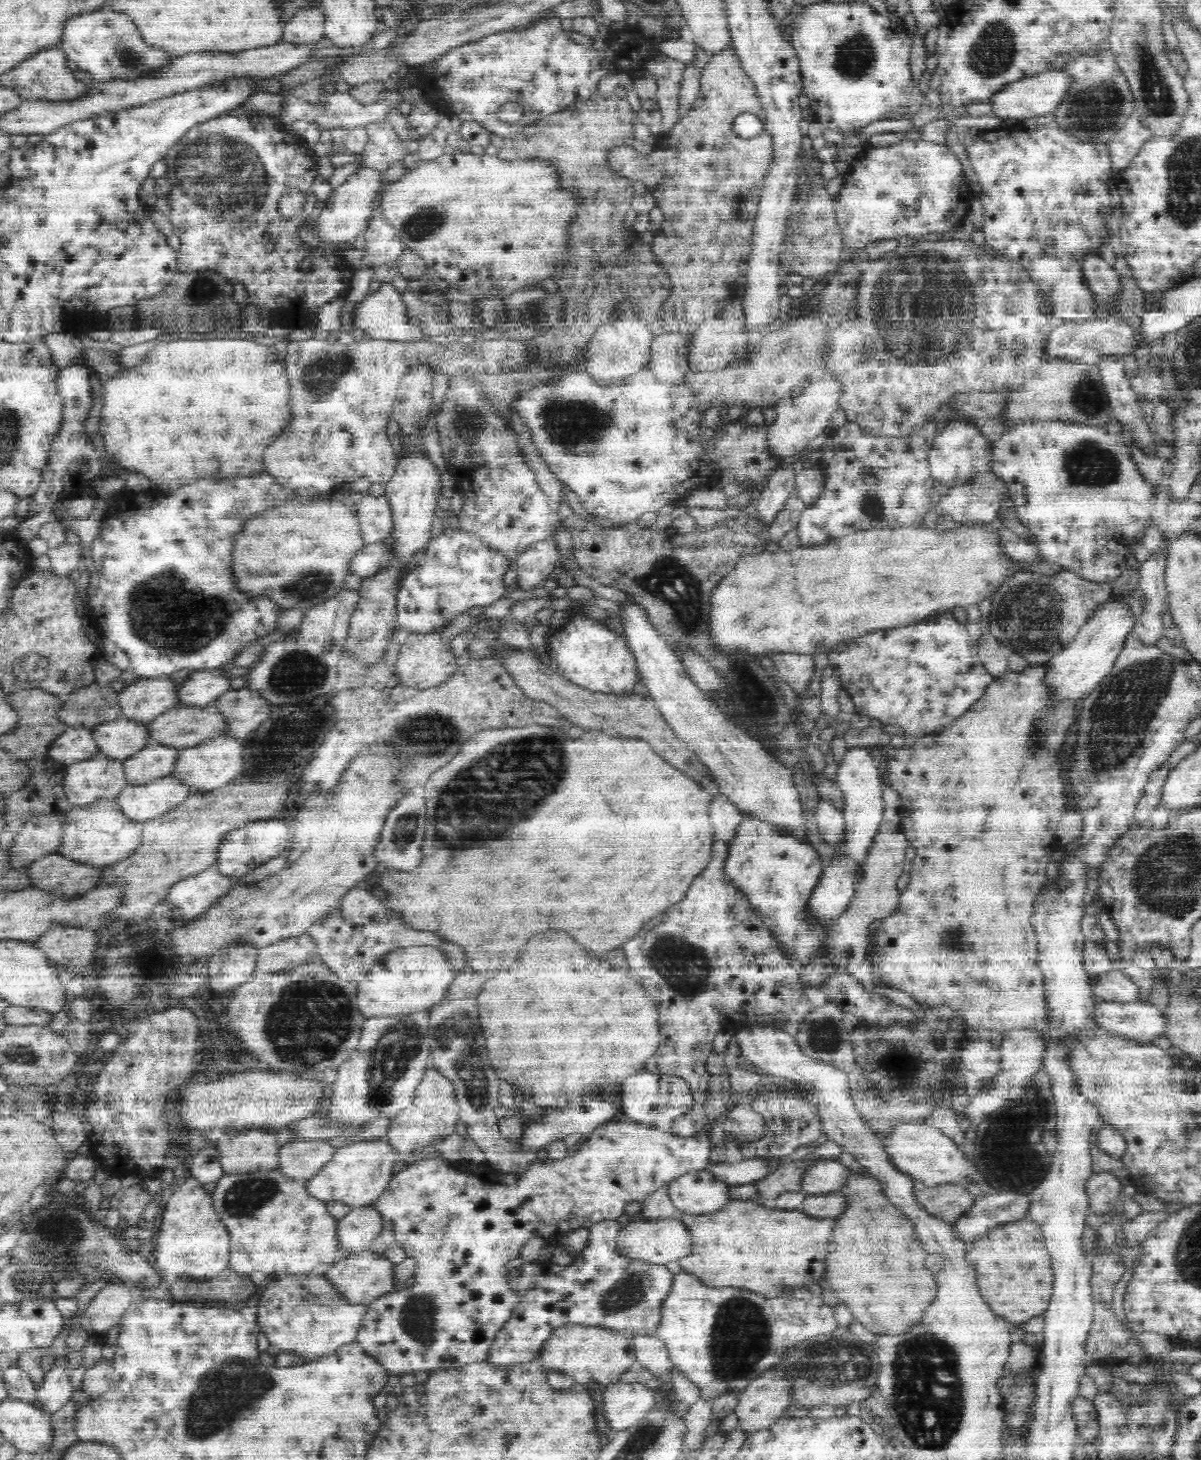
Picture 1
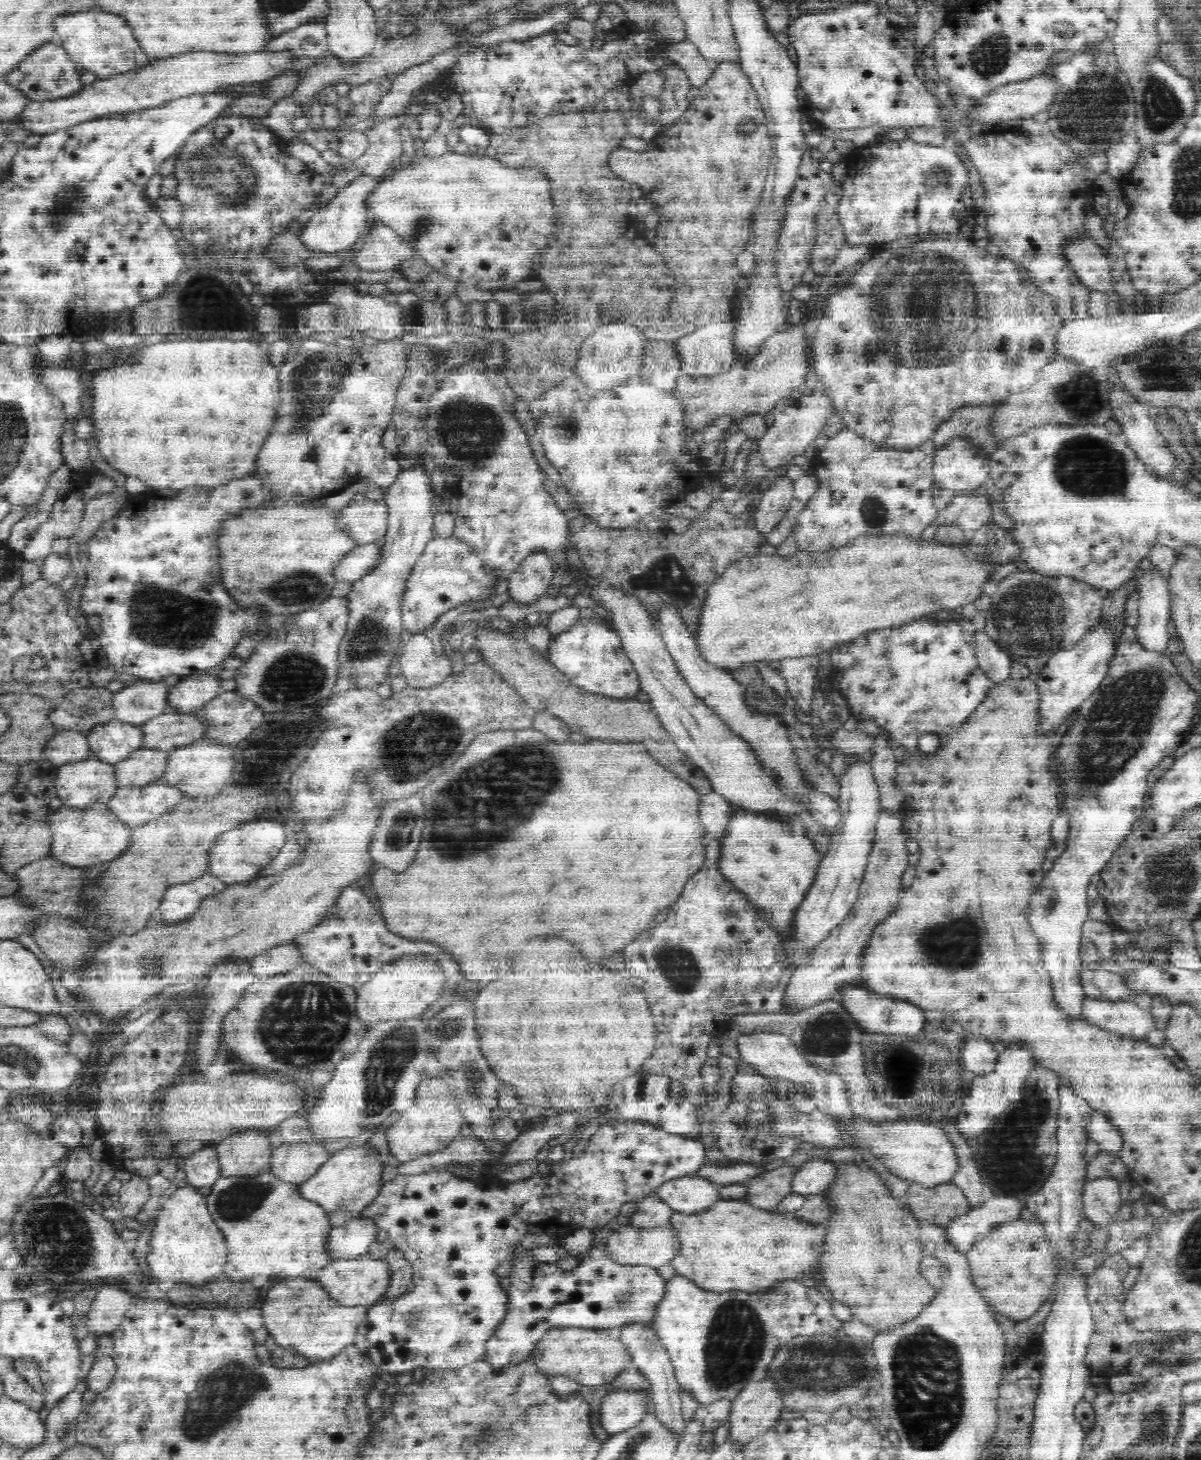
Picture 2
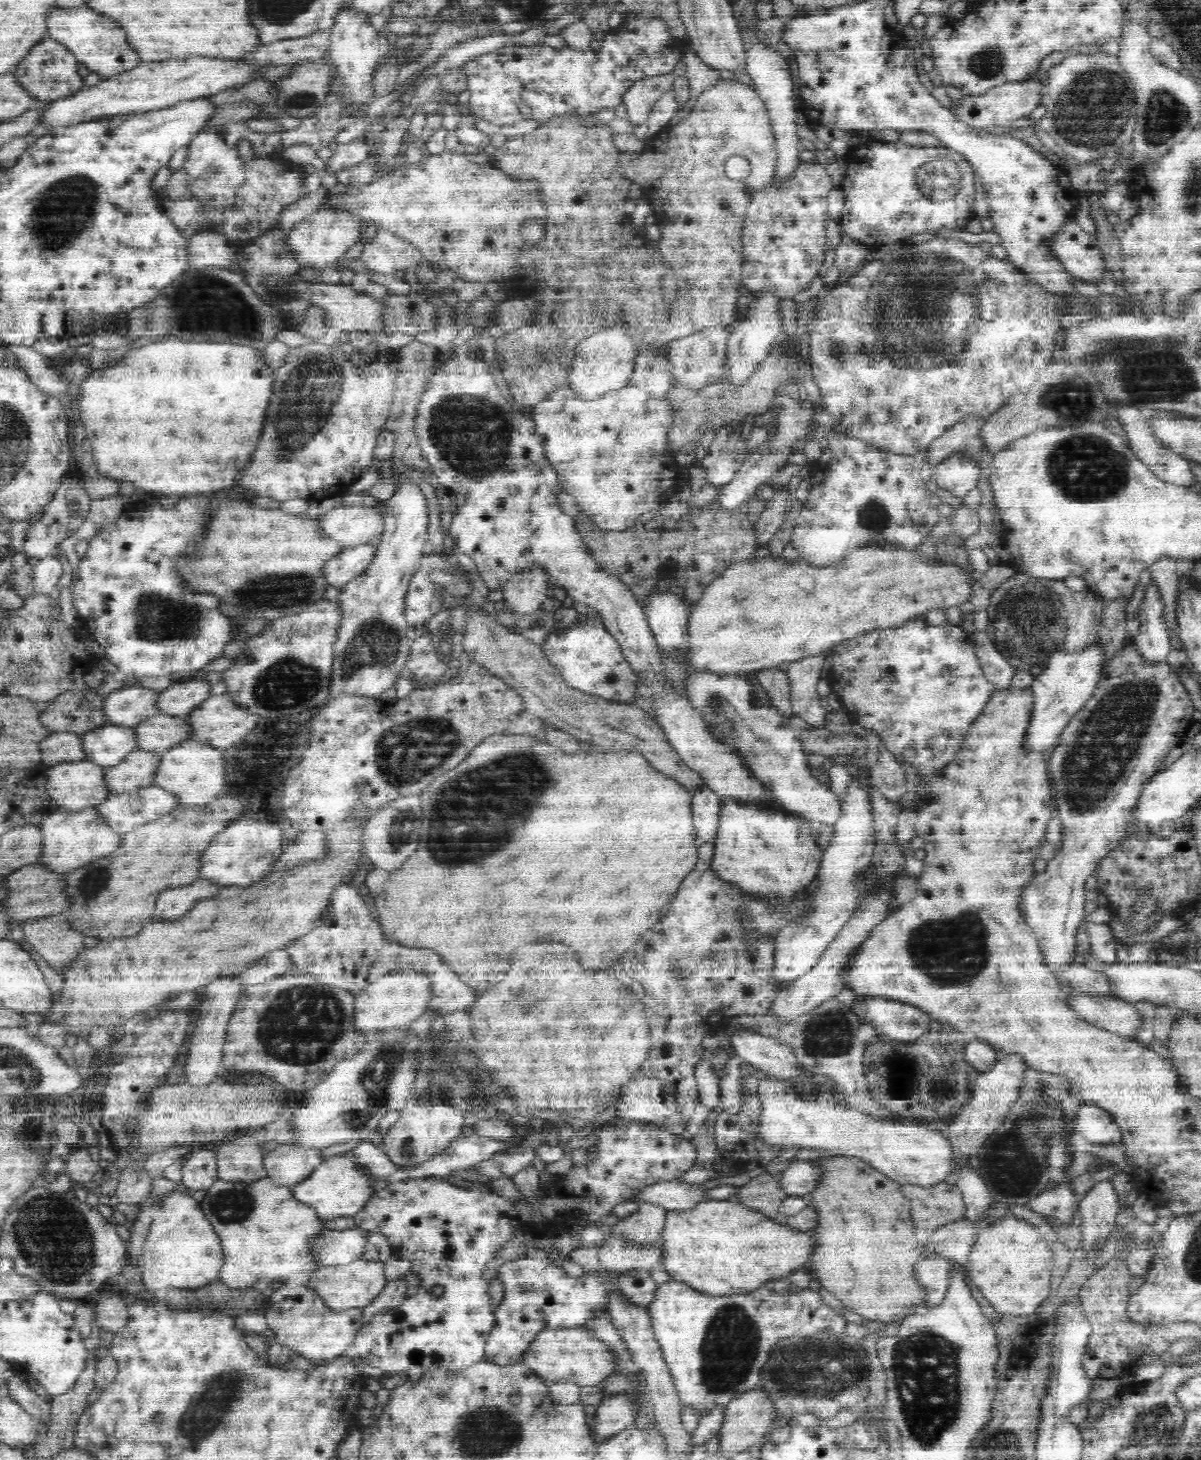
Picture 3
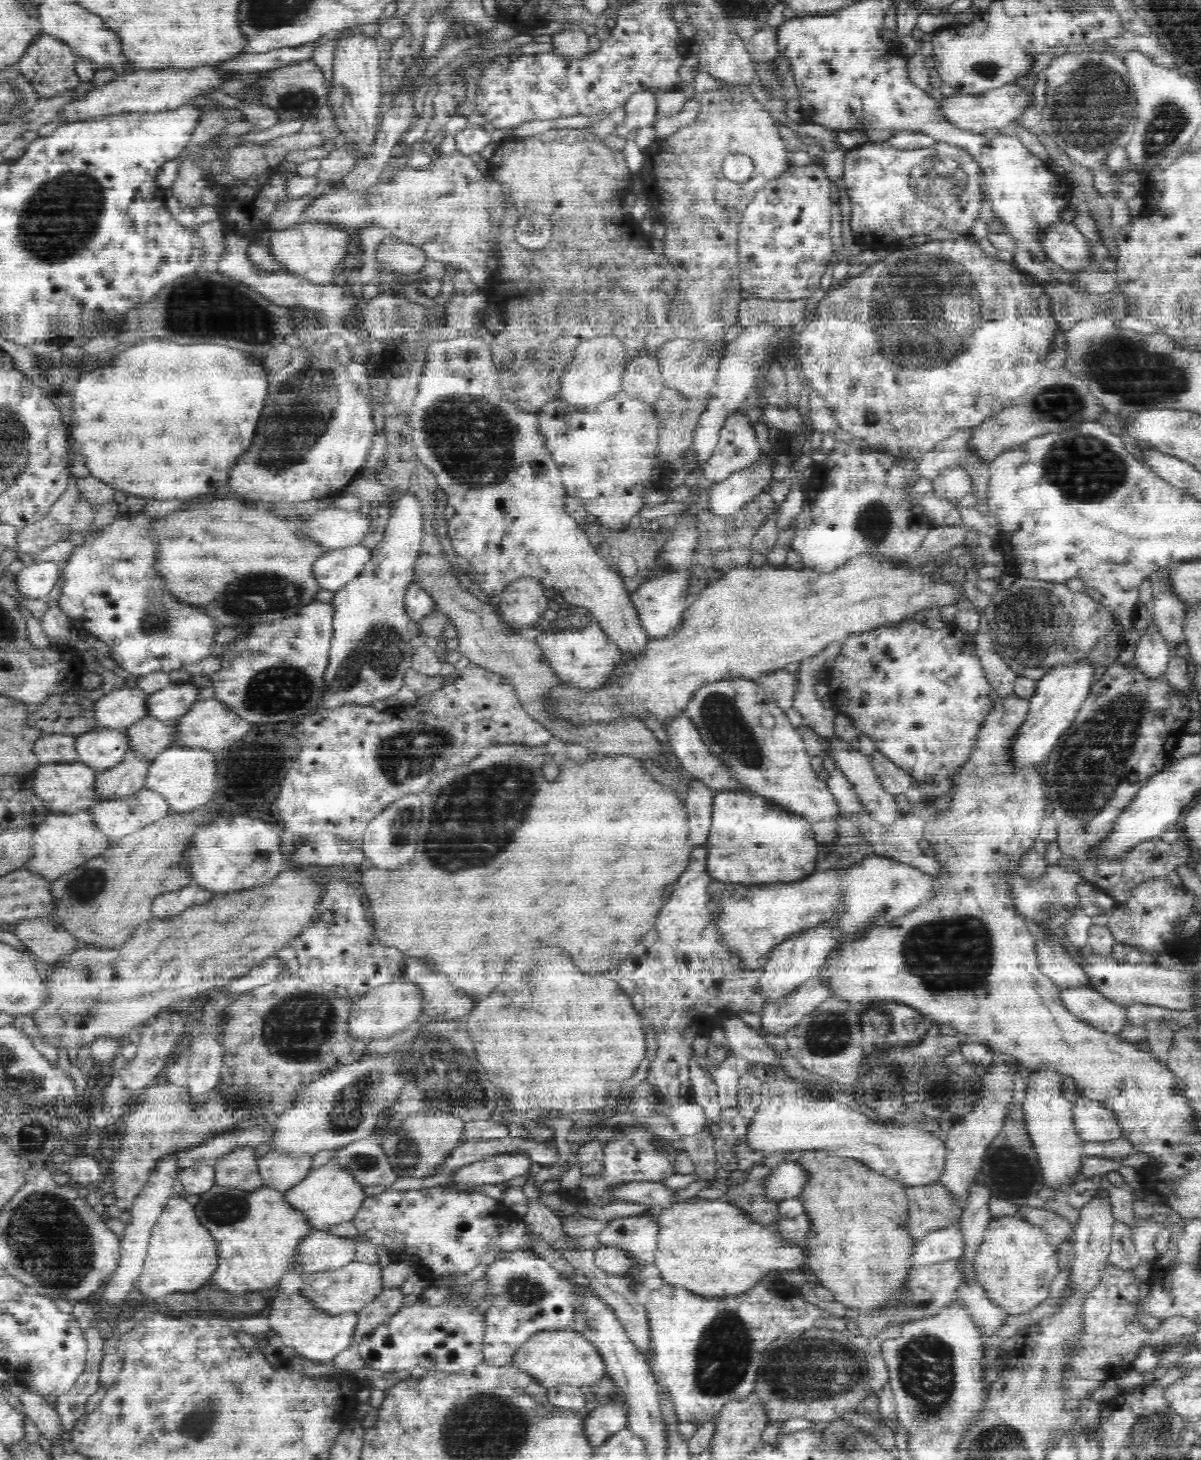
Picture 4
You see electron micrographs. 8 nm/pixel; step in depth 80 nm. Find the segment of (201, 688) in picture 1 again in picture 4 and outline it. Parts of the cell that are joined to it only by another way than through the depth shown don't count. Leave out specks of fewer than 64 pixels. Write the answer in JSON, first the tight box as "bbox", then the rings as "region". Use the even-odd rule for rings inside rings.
{"bbox":[149,682,201,719],"region":[[[191,682],[170,683],[163,689],[156,691],[149,698],[149,714],[160,719],[173,719],[183,717],[192,708],[195,702],[200,701],[201,690]]]}

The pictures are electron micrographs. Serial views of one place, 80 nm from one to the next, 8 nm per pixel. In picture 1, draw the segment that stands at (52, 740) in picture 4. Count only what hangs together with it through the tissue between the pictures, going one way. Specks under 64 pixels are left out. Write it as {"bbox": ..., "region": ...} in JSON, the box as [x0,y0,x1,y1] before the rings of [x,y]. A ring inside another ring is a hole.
{"bbox":[48,726,100,765],"region":[[[74,726],[62,733],[50,747],[48,755],[66,765],[78,761],[85,761],[100,752],[94,738],[93,729],[84,726]]]}

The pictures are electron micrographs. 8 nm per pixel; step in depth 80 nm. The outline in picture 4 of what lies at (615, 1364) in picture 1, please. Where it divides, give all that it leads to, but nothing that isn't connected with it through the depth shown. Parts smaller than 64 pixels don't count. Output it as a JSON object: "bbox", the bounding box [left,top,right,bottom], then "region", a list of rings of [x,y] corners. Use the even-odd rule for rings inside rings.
{"bbox":[514,1328,608,1388],"region":[[[573,1328],[534,1333],[529,1341],[517,1350],[514,1363],[533,1375],[546,1388],[556,1386],[556,1384],[590,1387],[608,1376],[605,1357],[596,1343],[590,1342],[580,1330]]]}

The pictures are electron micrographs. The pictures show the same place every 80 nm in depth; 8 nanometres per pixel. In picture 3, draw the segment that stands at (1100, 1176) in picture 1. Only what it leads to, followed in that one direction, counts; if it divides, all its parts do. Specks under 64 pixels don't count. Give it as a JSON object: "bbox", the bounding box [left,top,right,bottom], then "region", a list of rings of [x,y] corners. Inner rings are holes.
{"bbox":[1079,1179,1121,1250],"region":[[[1110,1179],[1099,1181],[1086,1192],[1079,1206],[1085,1250],[1096,1242],[1105,1242],[1106,1236],[1117,1224],[1120,1211],[1121,1199]]]}

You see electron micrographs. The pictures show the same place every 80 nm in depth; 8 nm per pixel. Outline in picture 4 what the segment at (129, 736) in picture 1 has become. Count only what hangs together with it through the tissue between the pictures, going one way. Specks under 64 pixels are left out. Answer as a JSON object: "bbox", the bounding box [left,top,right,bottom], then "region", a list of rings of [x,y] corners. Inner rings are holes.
{"bbox":[77,728,131,772],"region":[[[96,728],[77,736],[80,762],[85,762],[99,772],[120,764],[131,750],[128,731],[118,728]]]}

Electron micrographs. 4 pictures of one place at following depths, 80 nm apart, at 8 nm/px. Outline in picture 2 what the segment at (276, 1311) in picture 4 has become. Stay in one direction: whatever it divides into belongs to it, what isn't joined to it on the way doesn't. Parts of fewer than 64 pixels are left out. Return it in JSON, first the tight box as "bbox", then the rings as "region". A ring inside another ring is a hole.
{"bbox":[262,1277,369,1360],"region":[[[284,1277],[266,1293],[262,1301],[263,1326],[279,1347],[293,1350],[308,1360],[332,1358],[355,1342],[359,1326],[369,1307],[346,1306],[325,1289],[316,1277]]]}

